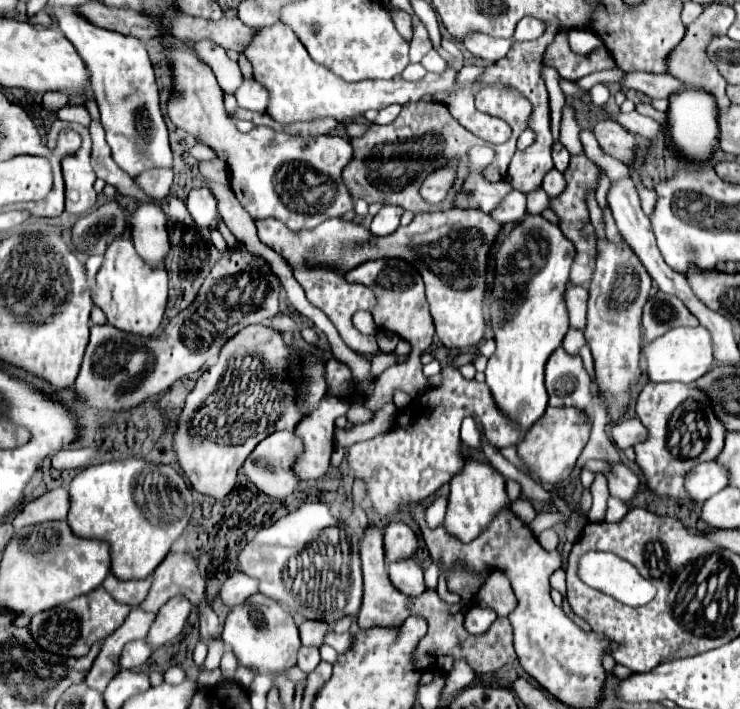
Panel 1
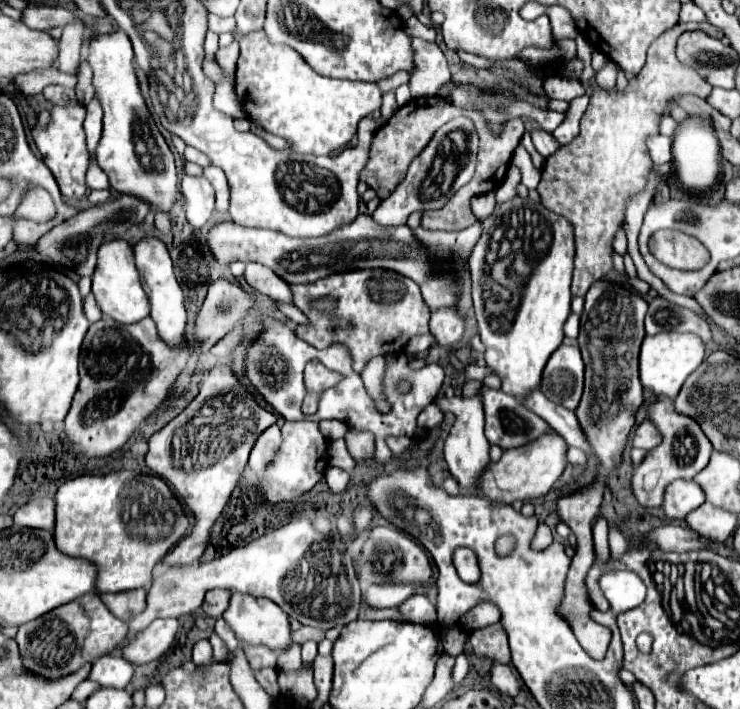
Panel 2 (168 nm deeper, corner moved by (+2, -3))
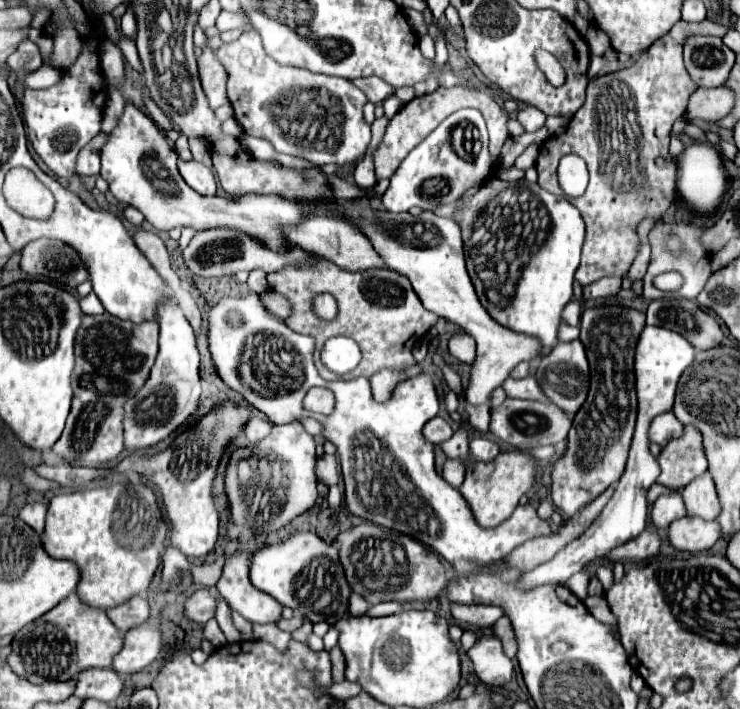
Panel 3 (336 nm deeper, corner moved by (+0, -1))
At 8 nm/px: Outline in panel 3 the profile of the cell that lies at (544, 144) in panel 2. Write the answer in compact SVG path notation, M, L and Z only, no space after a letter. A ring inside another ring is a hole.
M524 107L524 109L520 109L520 113L518 113L518 121L522 123L522 127L524 127L528 133L534 133L534 131L538 131L538 129L544 125L546 115L544 115L540 109L536 109L536 107Z

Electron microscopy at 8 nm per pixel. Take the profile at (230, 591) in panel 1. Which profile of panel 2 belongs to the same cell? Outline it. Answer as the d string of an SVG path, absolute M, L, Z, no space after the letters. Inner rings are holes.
M212 589L206 593L204 603L202 603L202 613L206 617L220 617L230 601L230 591L228 589Z

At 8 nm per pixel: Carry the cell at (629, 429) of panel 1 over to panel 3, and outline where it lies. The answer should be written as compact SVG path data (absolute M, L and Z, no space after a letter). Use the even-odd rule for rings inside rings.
M666 411L658 417L654 417L650 423L650 431L648 431L650 443L658 443L664 447L670 439L680 437L680 435L682 435L682 423L678 423L678 419L674 417L672 411Z

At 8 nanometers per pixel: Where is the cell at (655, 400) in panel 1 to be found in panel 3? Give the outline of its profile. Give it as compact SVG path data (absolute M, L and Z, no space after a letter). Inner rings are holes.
M686 425L682 437L672 439L662 449L658 463L662 473L656 483L668 489L684 489L694 477L702 475L708 469L702 433L696 427Z

